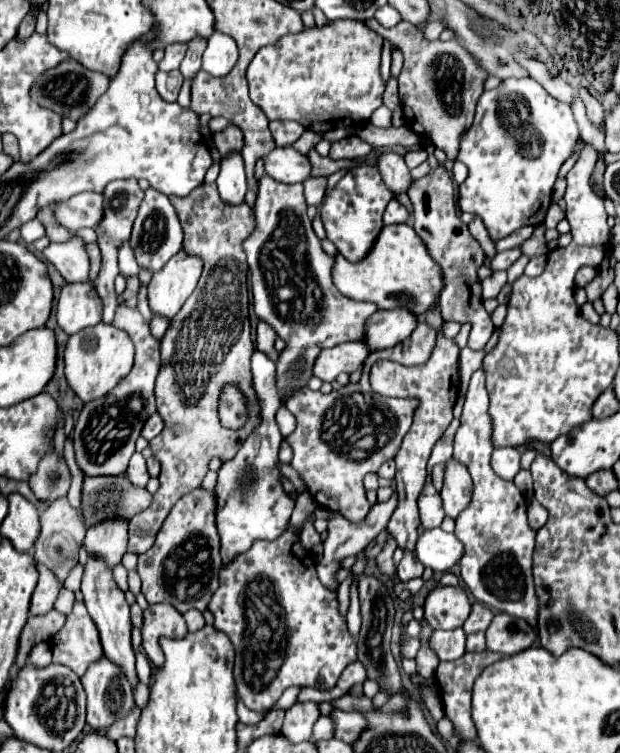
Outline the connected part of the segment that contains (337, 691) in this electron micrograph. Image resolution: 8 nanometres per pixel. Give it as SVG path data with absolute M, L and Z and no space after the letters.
M360 661L350 663L350 665L344 669L344 673L340 675L338 683L336 683L332 689L328 689L328 695L342 697L350 687L354 687L354 685L358 685L358 683L364 683L364 681L366 681L366 669L364 669L364 665L362 665Z

